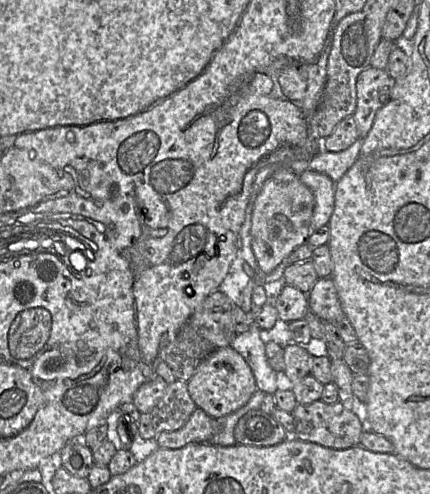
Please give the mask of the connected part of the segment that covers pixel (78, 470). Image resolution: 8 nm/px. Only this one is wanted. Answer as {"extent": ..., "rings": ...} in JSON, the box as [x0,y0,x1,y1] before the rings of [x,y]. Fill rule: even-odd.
{"extent":[60,435,94,478],"rings":[[[84,435],[70,439],[60,452],[63,468],[76,477],[88,478],[94,459],[93,451],[86,445]]]}

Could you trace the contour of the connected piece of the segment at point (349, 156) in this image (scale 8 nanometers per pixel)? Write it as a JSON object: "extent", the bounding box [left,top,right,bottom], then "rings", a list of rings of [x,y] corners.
{"extent":[287,137,362,183],"rings":[[[359,137],[353,145],[341,152],[318,152],[311,159],[305,160],[308,162],[308,168],[300,172],[292,168],[287,171],[298,175],[305,171],[315,171],[329,176],[336,183],[355,163],[362,148],[362,140]]]}

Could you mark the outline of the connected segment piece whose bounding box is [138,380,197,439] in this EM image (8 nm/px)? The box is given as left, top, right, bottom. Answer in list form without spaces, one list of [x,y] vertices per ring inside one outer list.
[[[176,380],[168,384],[151,411],[141,413],[138,421],[139,436],[143,439],[155,439],[161,432],[178,430],[196,408],[188,392],[187,382]]]

